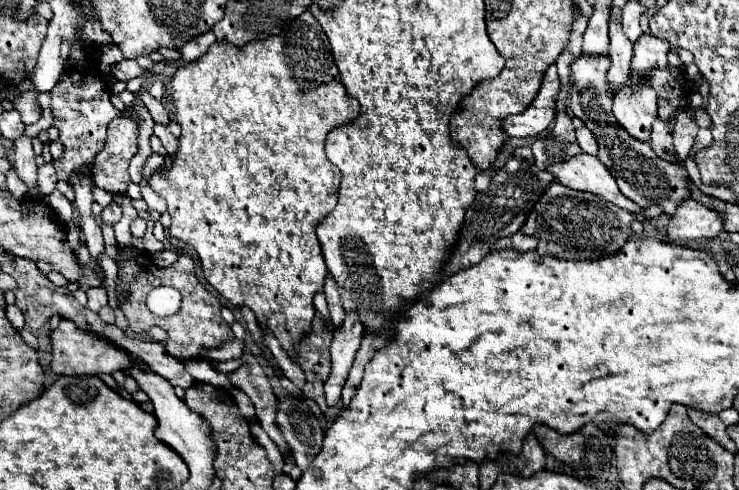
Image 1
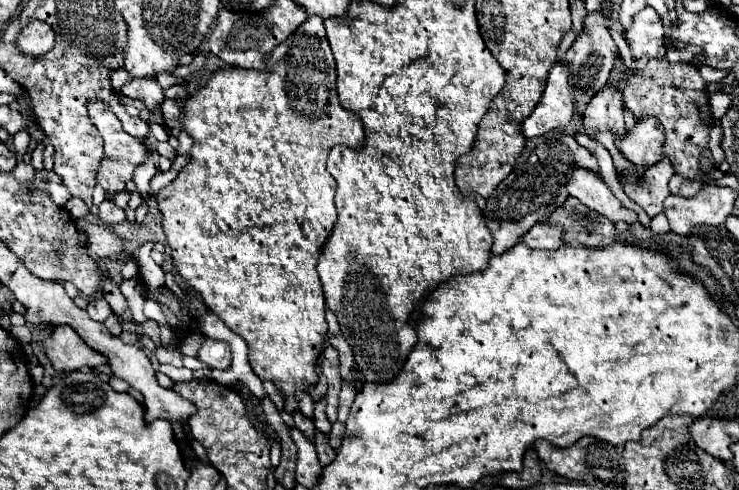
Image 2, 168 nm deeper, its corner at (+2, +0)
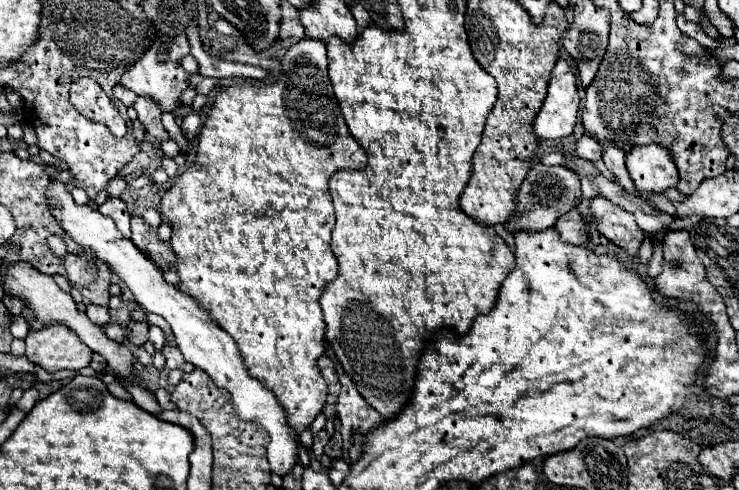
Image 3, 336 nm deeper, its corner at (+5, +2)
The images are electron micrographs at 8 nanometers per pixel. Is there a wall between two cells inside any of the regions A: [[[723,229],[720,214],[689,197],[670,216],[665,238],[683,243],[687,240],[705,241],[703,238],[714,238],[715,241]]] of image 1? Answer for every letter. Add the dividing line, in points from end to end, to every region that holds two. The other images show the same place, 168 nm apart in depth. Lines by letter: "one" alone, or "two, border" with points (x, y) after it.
A: one

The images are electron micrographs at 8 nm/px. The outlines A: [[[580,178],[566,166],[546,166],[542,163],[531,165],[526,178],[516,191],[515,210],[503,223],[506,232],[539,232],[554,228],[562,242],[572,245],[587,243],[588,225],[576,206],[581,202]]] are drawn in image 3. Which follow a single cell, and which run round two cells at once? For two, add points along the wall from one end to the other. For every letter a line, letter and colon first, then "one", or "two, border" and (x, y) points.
A: two, border (575, 207), (573, 206), (550, 226)

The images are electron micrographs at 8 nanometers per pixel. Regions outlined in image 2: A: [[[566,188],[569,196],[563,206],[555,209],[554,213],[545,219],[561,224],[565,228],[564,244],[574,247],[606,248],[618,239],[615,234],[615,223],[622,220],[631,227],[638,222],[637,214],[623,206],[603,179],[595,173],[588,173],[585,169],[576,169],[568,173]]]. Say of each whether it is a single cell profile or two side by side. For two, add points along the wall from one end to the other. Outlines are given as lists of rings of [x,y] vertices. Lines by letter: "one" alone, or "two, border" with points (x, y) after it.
A: two, border (569, 195), (575, 197), (587, 208), (614, 224)

